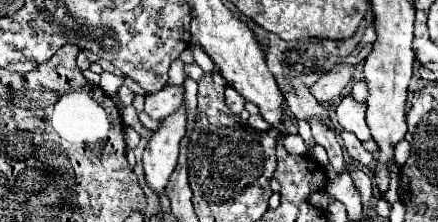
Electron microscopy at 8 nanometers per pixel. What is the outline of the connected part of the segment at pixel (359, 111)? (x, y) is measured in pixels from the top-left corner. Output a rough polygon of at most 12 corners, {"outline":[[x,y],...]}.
{"outline":[[345,96],[337,106],[343,130],[367,140],[365,104]]}

